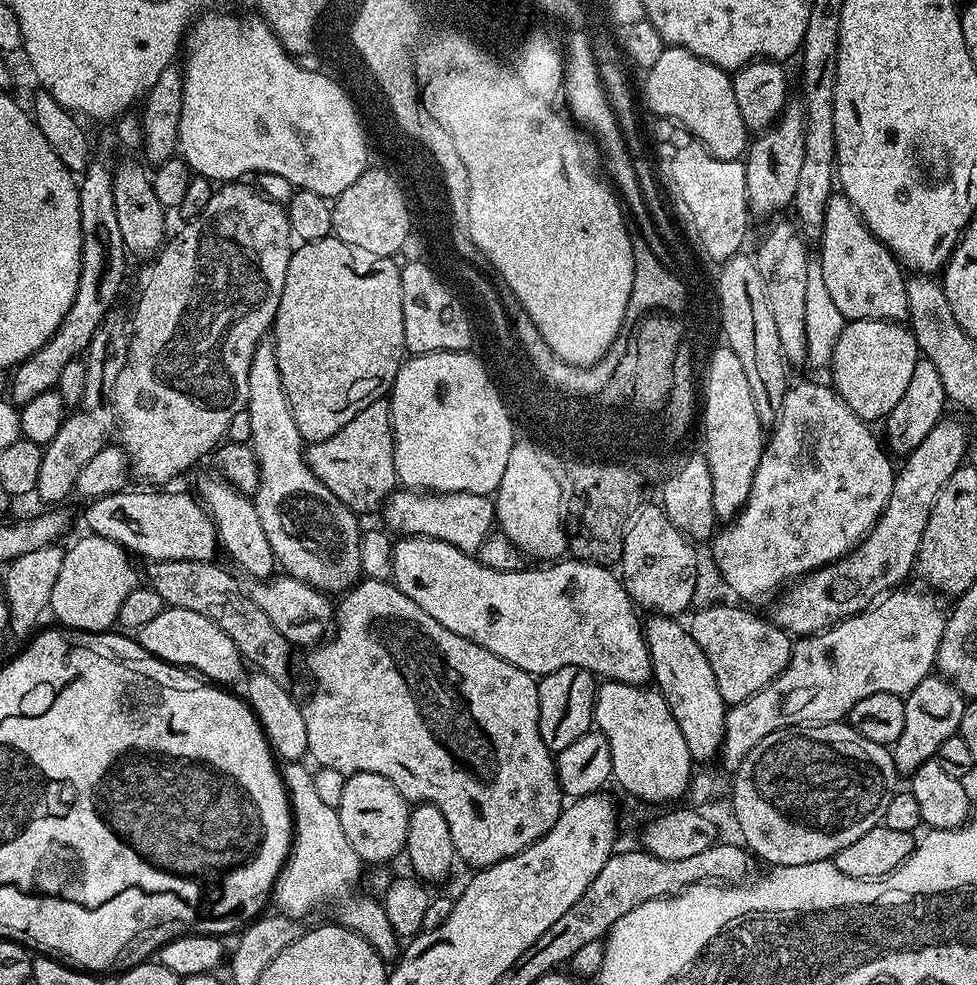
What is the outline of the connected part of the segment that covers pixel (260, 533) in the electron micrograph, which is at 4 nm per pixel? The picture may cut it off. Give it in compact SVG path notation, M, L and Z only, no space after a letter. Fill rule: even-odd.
M220 474L202 477L197 482L194 492L216 525L219 545L223 551L225 548L232 555L233 562L254 579L267 580L275 577L278 572L276 555L266 538L266 530L262 530L255 503Z

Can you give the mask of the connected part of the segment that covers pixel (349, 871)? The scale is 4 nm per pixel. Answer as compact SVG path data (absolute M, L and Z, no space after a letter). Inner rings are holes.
M288 762L282 768L282 779L294 817L294 837L289 857L279 878L274 881L274 901L280 907L277 909L285 916L301 918L328 904L336 906L339 923L366 938L385 960L393 959L398 952L396 931L390 926L383 905L358 892L362 861L343 833L337 809L326 806L317 795L313 769L306 765L304 762Z

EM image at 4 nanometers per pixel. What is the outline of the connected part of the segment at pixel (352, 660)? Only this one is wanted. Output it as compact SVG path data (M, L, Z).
M367 578L361 579L359 584L349 588L347 592L339 597L339 602L334 608L334 632L336 630L336 637L333 640L325 639L315 645L307 654L308 656L308 672L316 679L316 688L320 692L316 692L312 696L312 700L303 701L302 707L304 710L304 721L306 722L306 742L308 743L308 756L311 759L316 759L316 764L321 768L333 768L345 774L346 777L354 775L356 772L369 772L370 774L378 774L388 779L393 783L394 789L398 790L402 798L411 802L413 805L423 804L425 802L438 806L438 810L442 810L442 815L446 818L446 826L450 826L450 838L454 838L454 850L457 857L461 861L465 860L468 864L473 864L473 869L483 870L489 868L491 864L496 864L500 860L505 860L507 856L515 856L517 852L521 851L525 846L536 843L541 835L554 827L558 822L560 813L562 811L562 791L560 783L556 777L556 765L554 763L553 753L549 752L548 747L542 742L540 731L538 730L538 680L537 677L532 676L529 672L523 672L520 668L514 666L498 658L494 654L490 654L482 648L470 642L466 638L462 638L458 634L454 634L450 630L446 630L446 626L442 626L442 622L438 622L434 618L430 618L430 614L426 614L426 610L422 610L422 606L418 606L410 598L406 598L406 594L402 594L396 589L396 585L388 580L370 580Z

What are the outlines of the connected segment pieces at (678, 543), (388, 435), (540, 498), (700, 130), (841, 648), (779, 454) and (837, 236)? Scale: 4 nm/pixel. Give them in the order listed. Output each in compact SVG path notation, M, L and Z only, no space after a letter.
M663 507L644 508L627 535L627 549L618 561L622 583L633 605L649 608L647 611L652 614L673 618L679 617L679 612L687 613L696 596L696 552L692 548L695 548L693 541L683 536L678 526L666 518Z
M376 400L358 414L334 438L317 440L306 448L308 468L350 511L379 513L388 497L397 491L394 470L392 410L384 400Z
M517 439L512 445L506 474L494 496L496 524L517 553L525 552L536 562L552 562L569 551L568 531L560 531L559 493L552 477L540 464L541 453L536 450L537 445L531 442Z
M666 46L645 76L648 77L644 80L644 100L653 117L682 125L708 153L720 160L740 160L745 155L750 133L738 111L732 76L725 69L690 54L685 48Z
M901 586L876 601L871 608L859 612L841 624L817 632L815 636L795 641L792 660L786 670L765 686L758 694L746 698L741 704L733 704L724 713L722 756L729 766L742 763L746 754L758 746L758 742L775 732L818 723L837 723L845 719L851 708L860 700L876 693L908 695L918 682L922 682L936 668L936 655L942 636L948 626L949 613L944 612L945 597L927 587Z
M793 383L789 387L786 398L782 402L780 415L777 416L775 424L771 425L770 435L767 437L764 453L758 462L758 470L754 474L754 482L750 486L750 494L746 498L744 507L736 513L731 522L725 523L710 541L712 560L716 563L716 568L720 571L725 586L737 596L737 598L735 597L737 601L743 602L745 605L764 604L776 591L779 593L785 586L819 571L820 568L834 564L837 560L843 560L848 553L853 552L872 533L872 527L878 523L884 508L890 502L894 467L892 468L891 462L884 457L879 444L872 437L868 430L869 425L858 419L854 410L850 410L850 406L846 406L846 402L841 400L827 383L824 384Z
M842 194L828 199L822 234L818 241L822 282L830 294L830 302L838 306L845 321L909 319L906 272L883 242L865 226L858 210Z

